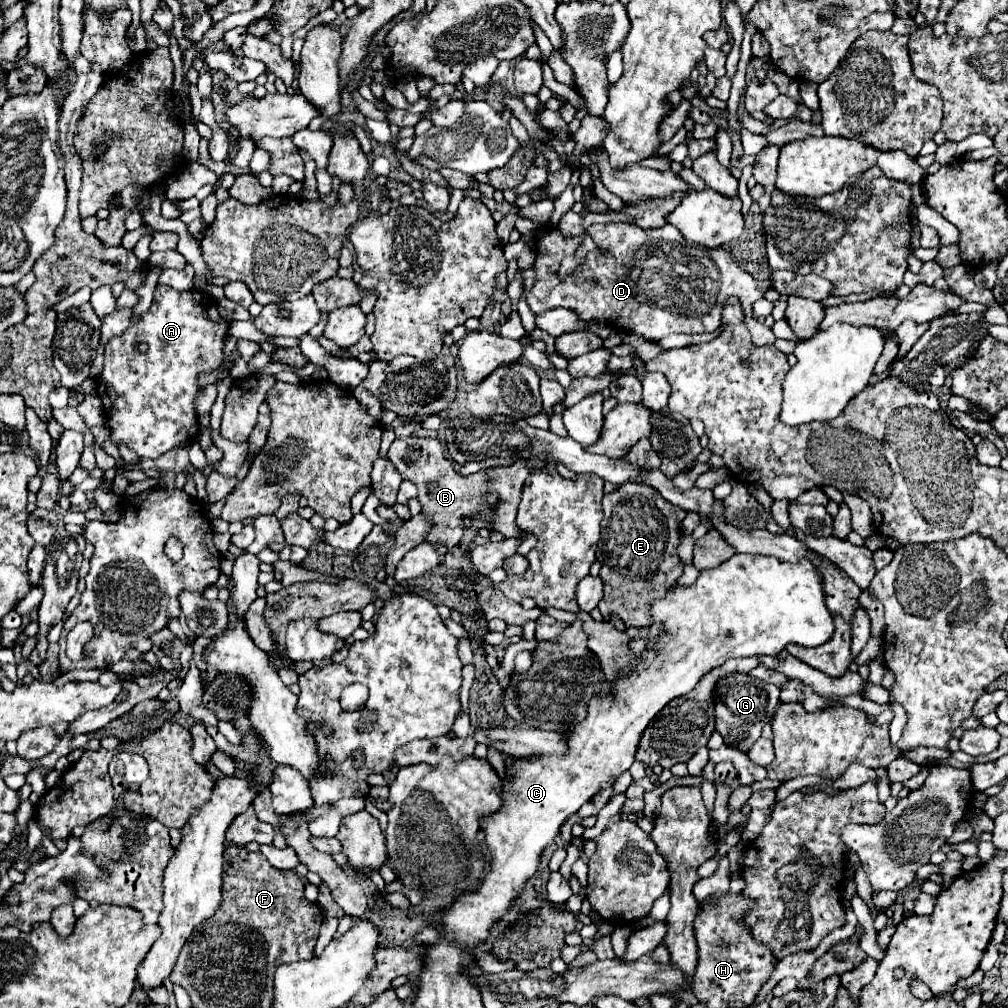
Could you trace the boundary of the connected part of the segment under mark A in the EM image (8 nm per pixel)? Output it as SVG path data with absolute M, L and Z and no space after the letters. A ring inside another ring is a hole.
M157 285L157 289L155 289L155 299L153 299L149 311L141 313L139 319L137 319L137 321L135 321L135 323L133 323L123 335L113 337L113 339L107 343L107 347L105 347L103 373L99 375L99 379L97 379L97 387L95 387L95 389L97 389L97 395L99 395L101 401L103 401L105 417L107 417L107 425L111 425L111 439L113 439L115 443L125 443L125 445L129 445L139 457L147 457L147 459L157 459L157 457L161 457L163 453L167 453L167 451L179 447L181 443L185 445L185 443L193 441L195 435L199 433L199 423L197 423L197 413L195 413L195 395L203 389L203 387L199 385L197 377L199 377L201 373L211 373L211 371L215 371L215 369L219 369L219 367L223 365L223 361L225 361L223 347L225 347L227 331L229 331L229 321L223 319L223 317L219 315L219 311L217 311L217 301L215 301L213 297L209 297L205 291L201 291L201 289L175 291L175 289L171 289L169 285ZM141 341L149 345L149 349L147 349L145 353L135 351L135 345L141 343Z

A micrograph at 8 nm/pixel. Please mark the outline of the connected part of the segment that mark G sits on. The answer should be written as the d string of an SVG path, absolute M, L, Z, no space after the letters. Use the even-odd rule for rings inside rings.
M731 673L721 677L715 683L713 691L715 699L715 729L725 737L725 743L731 747L739 747L743 751L753 745L761 737L761 729L767 721L771 721L777 705L779 705L779 687L759 681L747 673Z

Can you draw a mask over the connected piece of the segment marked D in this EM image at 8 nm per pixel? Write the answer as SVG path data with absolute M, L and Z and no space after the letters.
M609 223L609 225L591 225L587 229L587 235L593 237L597 251L587 253L581 267L577 267L573 273L569 273L563 281L559 279L559 265L565 255L573 255L577 247L583 243L583 235L579 237L561 237L561 231L557 227L551 229L537 229L535 231L535 283L527 291L527 305L529 309L539 315L543 311L555 309L555 307L567 307L575 311L583 321L605 321L613 323L615 327L637 333L645 337L647 341L659 341L671 333L711 333L721 327L721 309L729 295L735 295L741 299L743 311L747 317L753 315L753 303L758 298L763 298L766 290L758 288L757 279L753 279L749 273L745 273L723 247L705 249L701 245L693 245L691 241L685 241L681 231L673 225L665 225L661 229L639 229L637 225L629 223Z

